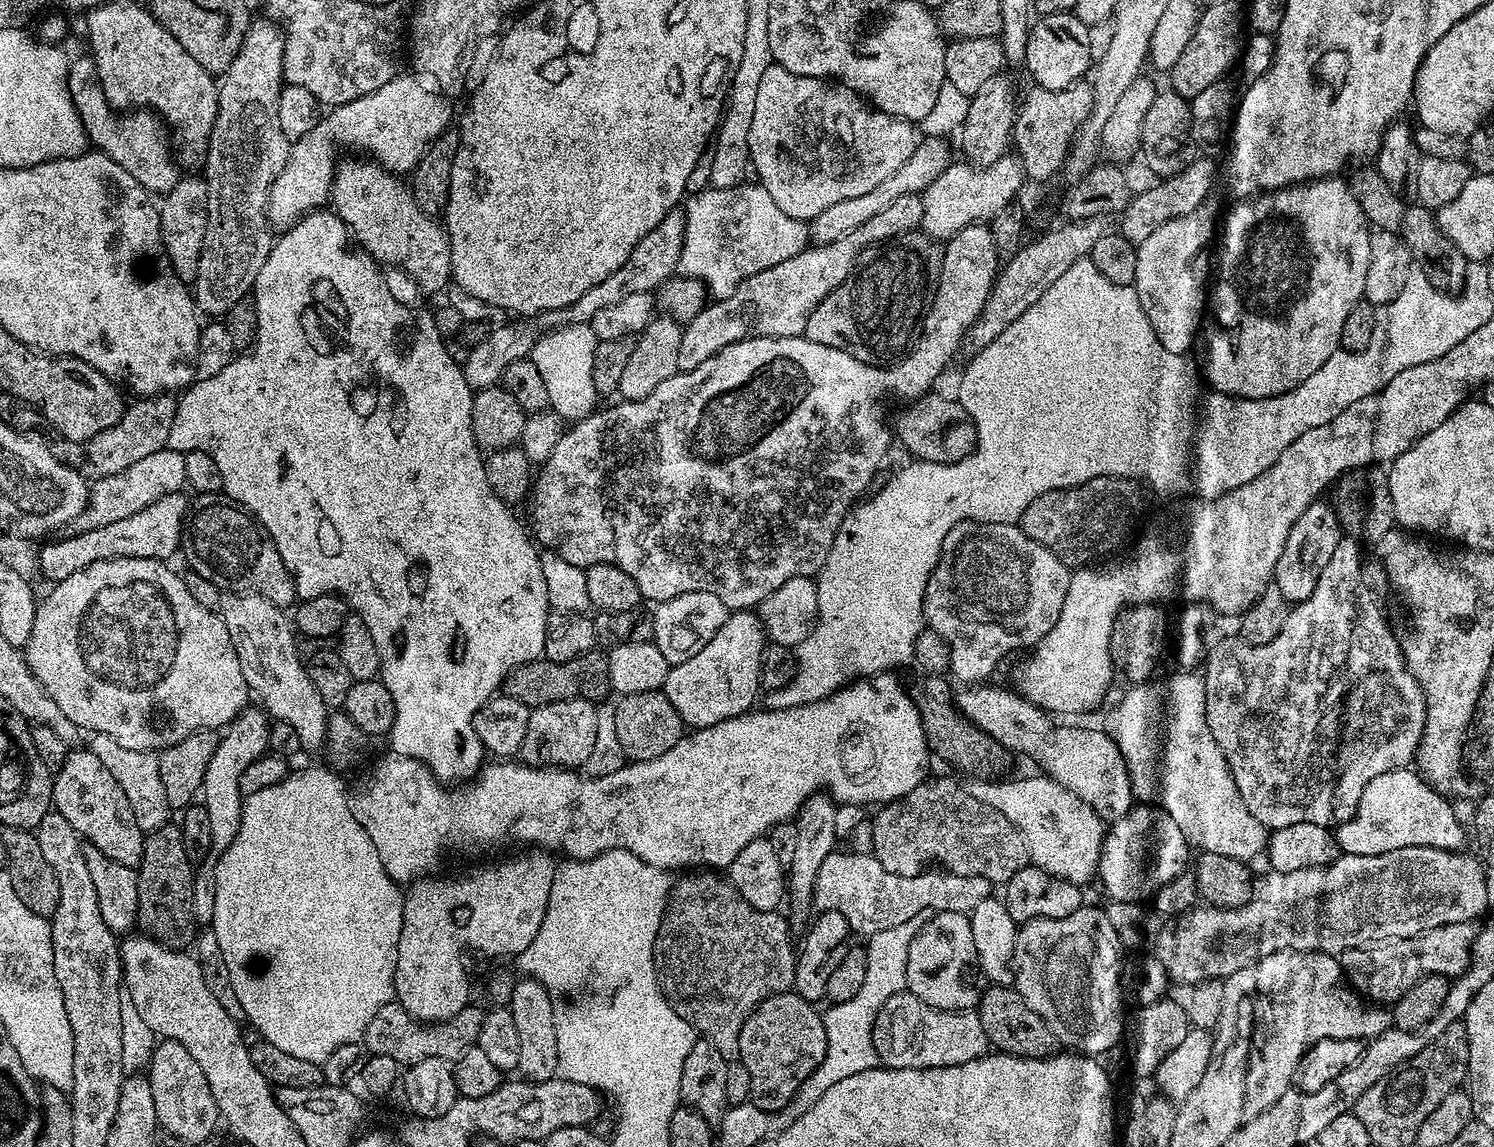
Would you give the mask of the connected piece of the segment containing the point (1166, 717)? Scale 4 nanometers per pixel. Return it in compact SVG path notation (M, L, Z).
M1176 670L1173 676L1158 680L1129 687L1102 723L1103 731L1123 754L1133 795L1142 802L1155 802L1166 814L1170 814L1170 818L1178 822L1178 830L1182 830L1193 849L1252 862L1259 852L1261 855L1265 851L1266 829L1257 822L1254 814L1250 814L1250 810L1246 810L1246 802L1242 802L1242 794L1238 794L1234 774L1224 761L1222 750L1214 742L1214 734L1210 734L1210 726L1206 722L1206 686L1203 675L1192 670Z

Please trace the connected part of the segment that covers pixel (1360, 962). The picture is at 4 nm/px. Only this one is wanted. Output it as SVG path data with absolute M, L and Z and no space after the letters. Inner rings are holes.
M1473 921L1454 922L1411 937L1410 944L1416 951L1416 960L1407 960L1402 949L1395 948L1392 945L1395 943L1388 942L1383 946L1373 947L1371 951L1353 950L1343 953L1342 964L1351 979L1353 976L1354 979L1360 980L1361 986L1369 988L1374 995L1399 998L1403 992L1410 990L1410 986L1414 983L1413 977L1408 977L1408 972L1416 972L1417 977L1447 976L1455 978L1468 971L1468 963L1472 957L1472 943L1476 940L1477 931L1477 925Z

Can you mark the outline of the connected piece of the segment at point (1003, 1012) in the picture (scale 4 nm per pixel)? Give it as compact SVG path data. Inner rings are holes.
M996 982L993 988L985 987L980 993L978 1011L982 1030L986 1030L989 1045L997 1053L1005 1056L1025 1056L1026 1058L1042 1058L1053 1055L1057 1051L1056 1035L1050 1030L1047 1020L1043 1020L1018 994L1015 987L1004 982Z

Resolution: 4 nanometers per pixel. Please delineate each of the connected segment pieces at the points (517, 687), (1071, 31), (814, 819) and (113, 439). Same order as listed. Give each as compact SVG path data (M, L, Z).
M600 650L587 652L570 662L550 662L543 658L531 660L508 673L504 680L502 690L505 695L517 698L528 708L541 708L544 705L552 705L554 702L584 699L593 702L606 694L609 695L608 683L608 657Z
M1059 12L1041 16L1033 23L1026 42L1023 67L1032 75L1031 83L1046 90L1066 90L1070 85L1083 81L1093 67L1090 54L1090 28L1072 12Z
M817 794L810 797L794 817L798 843L794 860L786 867L786 900L789 905L792 903L790 928L793 933L800 934L805 931L806 921L809 919L808 908L813 907L812 895L814 894L814 882L818 882L818 870L822 870L822 862L826 862L828 855L837 847L838 841L834 834L836 809L837 805L831 796Z
M146 396L136 398L125 407L122 418L110 430L102 430L102 434L94 434L86 445L86 460L96 471L97 477L110 474L122 474L134 466L134 462L158 454L163 448L168 447L170 426L174 426L176 413L176 400L172 398L157 398Z

